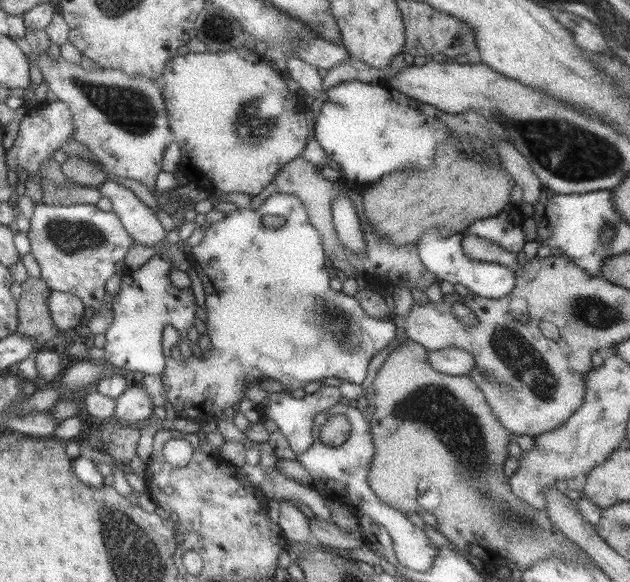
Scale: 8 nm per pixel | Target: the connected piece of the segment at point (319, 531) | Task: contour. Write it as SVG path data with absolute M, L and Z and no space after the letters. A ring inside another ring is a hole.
M316 515L308 519L308 528L310 528L310 540L322 546L328 545L328 547L336 547L342 551L365 544L365 538L357 531L341 530L336 524L324 521Z

